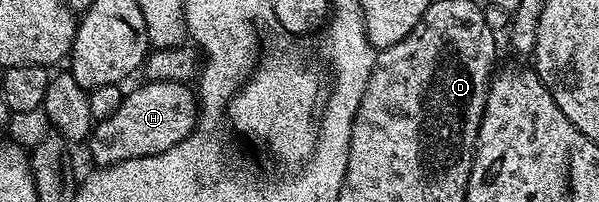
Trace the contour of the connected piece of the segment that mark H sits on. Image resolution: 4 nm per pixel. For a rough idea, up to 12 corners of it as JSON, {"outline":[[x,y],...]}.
{"outline":[[146,81],[95,124],[95,166],[160,155],[198,125],[180,81]]}

